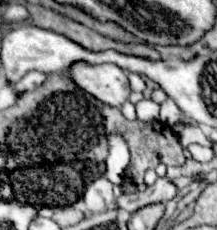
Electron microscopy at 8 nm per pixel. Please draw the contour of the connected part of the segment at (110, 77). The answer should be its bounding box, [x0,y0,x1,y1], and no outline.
[68,61,130,107]

